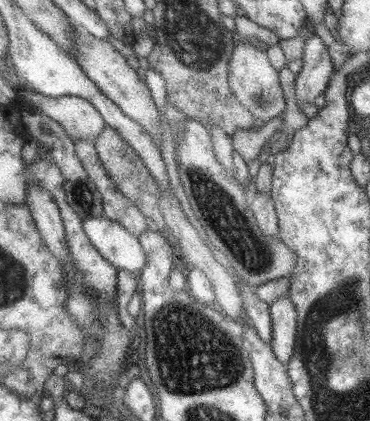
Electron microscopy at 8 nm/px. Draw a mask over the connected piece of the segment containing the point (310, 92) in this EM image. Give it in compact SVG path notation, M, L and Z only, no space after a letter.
M315 34L305 40L301 60L301 70L295 76L296 105L302 111L306 102L314 102L321 93L330 90L334 64L326 46Z

